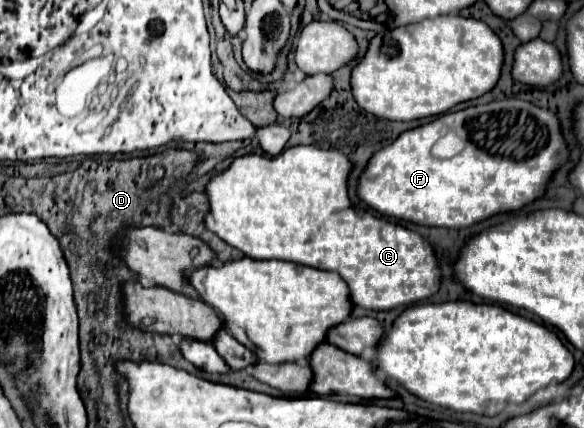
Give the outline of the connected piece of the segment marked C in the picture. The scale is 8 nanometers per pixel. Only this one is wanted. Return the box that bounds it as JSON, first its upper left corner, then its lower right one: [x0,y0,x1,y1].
[206,146,442,312]

